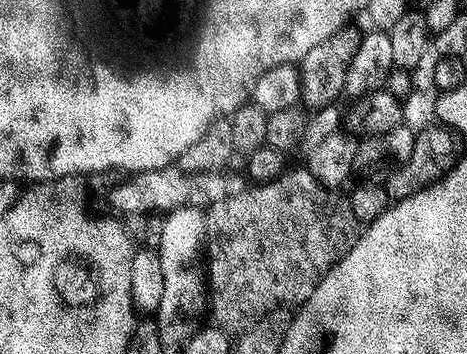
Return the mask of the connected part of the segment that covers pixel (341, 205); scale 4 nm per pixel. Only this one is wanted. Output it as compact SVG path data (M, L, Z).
M308 168L301 170L293 170L282 173L281 177L274 179L266 184L257 184L252 188L246 188L243 192L239 192L239 196L227 196L227 200L219 200L214 206L208 207L205 216L205 245L207 247L207 306L211 311L212 321L230 336L240 336L251 323L257 322L262 318L268 310L276 310L278 308L293 308L298 304L305 302L307 296L311 296L311 292L315 292L315 288L319 284L319 280L323 280L330 268L332 268L345 253L353 247L357 242L359 233L359 223L355 212L351 212L351 204L348 197L344 193L338 192L336 189L319 184L319 180L315 180L315 176L311 176Z

